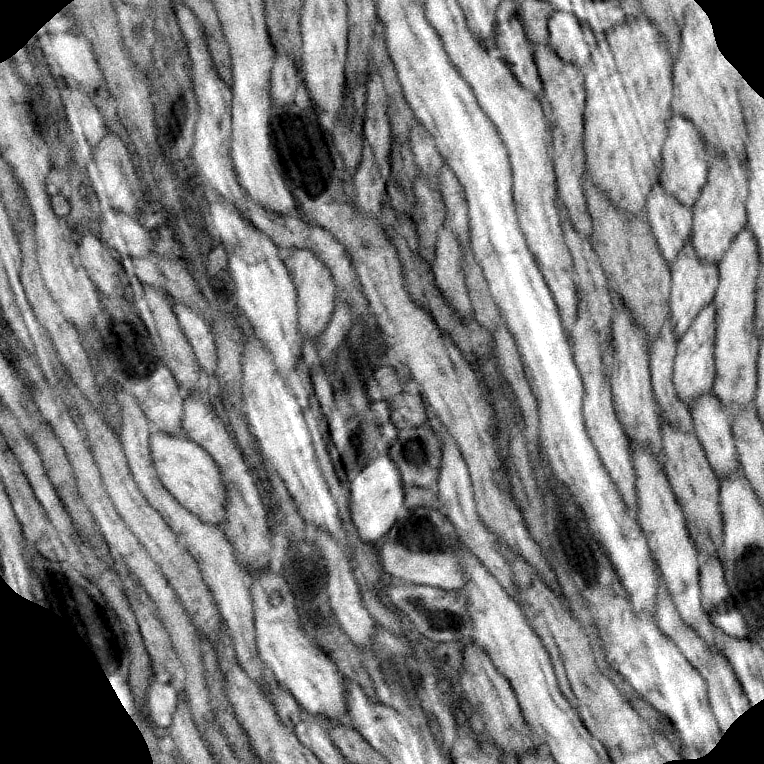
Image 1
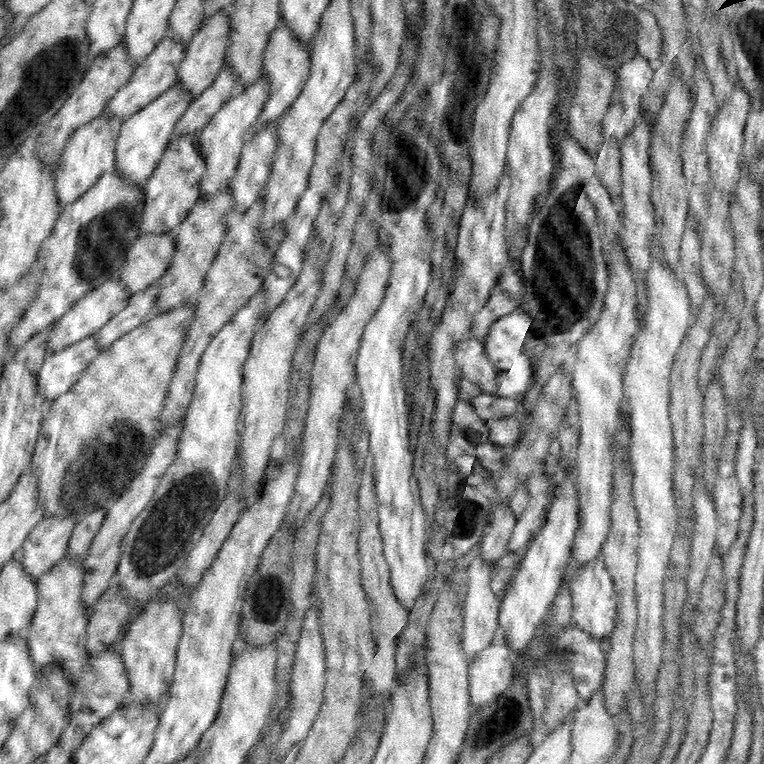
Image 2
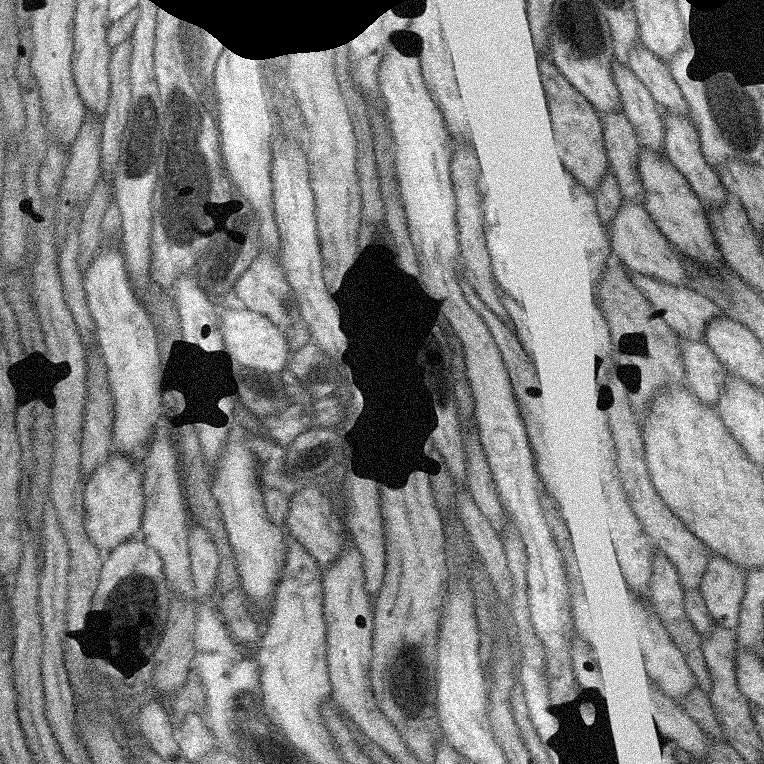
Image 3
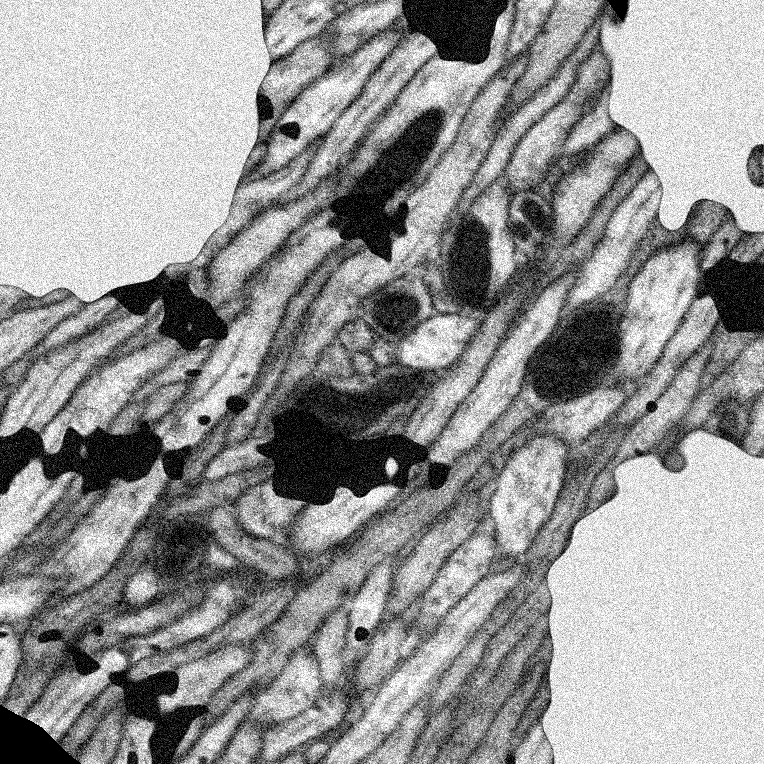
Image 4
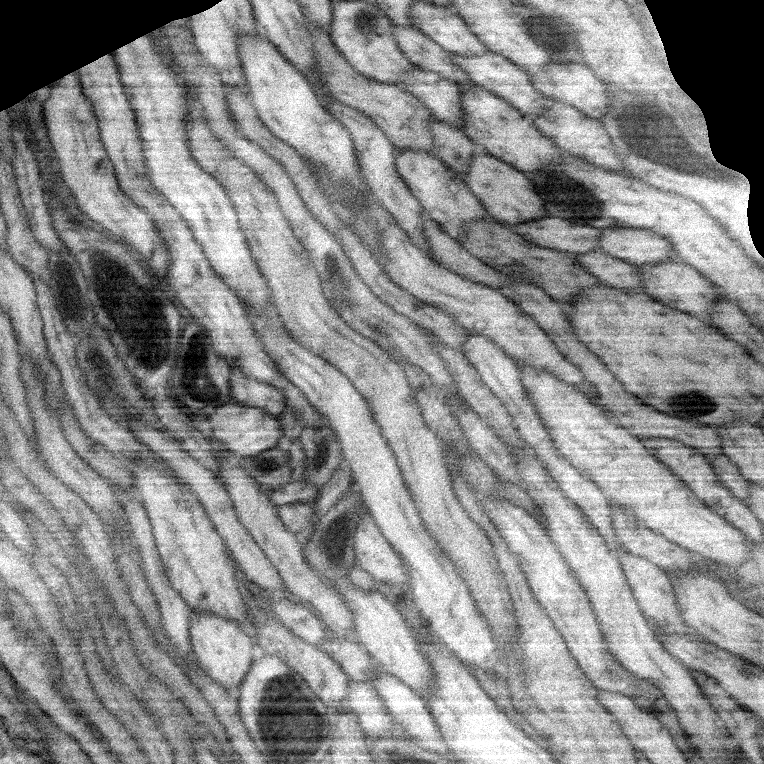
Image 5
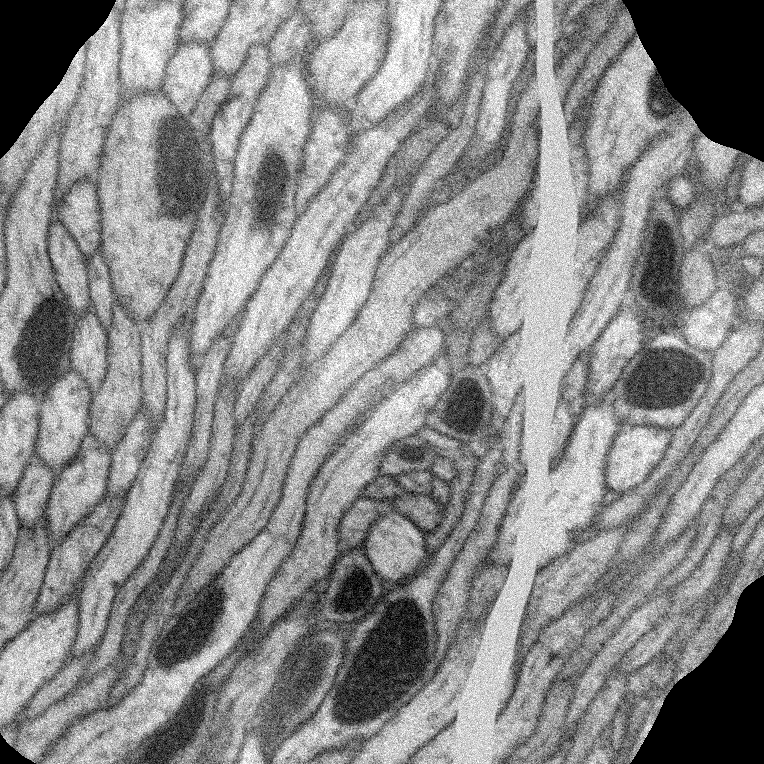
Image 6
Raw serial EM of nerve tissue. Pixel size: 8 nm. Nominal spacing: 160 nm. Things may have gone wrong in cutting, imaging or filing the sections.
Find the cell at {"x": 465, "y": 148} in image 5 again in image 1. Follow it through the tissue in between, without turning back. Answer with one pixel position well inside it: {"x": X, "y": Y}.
{"x": 661, "y": 350}

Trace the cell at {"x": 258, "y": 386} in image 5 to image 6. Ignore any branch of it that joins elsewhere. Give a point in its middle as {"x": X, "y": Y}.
{"x": 356, "y": 522}

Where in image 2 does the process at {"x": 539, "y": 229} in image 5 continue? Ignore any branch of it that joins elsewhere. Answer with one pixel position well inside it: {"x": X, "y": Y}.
{"x": 151, "y": 255}

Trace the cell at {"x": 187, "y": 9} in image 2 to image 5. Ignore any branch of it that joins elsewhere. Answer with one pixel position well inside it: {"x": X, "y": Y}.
{"x": 422, "y": 53}

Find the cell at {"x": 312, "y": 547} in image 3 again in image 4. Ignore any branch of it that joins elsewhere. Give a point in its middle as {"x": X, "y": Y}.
{"x": 264, "y": 510}

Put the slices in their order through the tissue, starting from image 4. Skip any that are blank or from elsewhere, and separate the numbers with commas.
4, 1, 3, 5, 6, 2

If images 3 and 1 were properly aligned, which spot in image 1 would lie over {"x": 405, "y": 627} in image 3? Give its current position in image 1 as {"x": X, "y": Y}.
{"x": 326, "y": 193}

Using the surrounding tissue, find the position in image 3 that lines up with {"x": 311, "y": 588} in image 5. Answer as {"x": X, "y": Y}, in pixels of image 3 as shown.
{"x": 223, "y": 507}

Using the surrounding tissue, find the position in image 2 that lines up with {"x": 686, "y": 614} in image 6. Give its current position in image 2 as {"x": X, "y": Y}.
{"x": 725, "y": 490}

